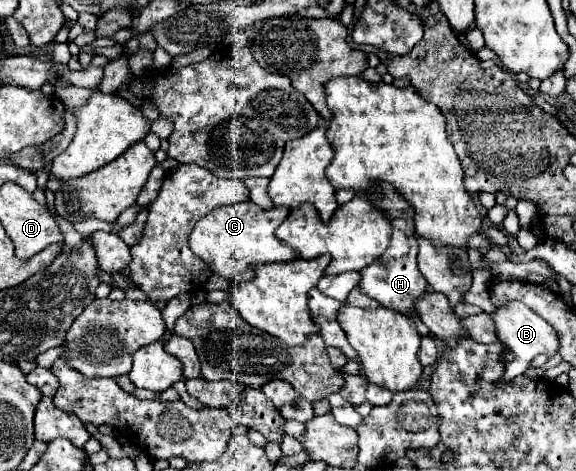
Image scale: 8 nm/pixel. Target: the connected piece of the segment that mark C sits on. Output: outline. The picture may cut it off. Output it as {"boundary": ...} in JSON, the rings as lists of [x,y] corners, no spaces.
{"boundary":[[[240,202],[232,206],[220,206],[196,222],[190,234],[190,248],[218,274],[234,284],[244,284],[254,278],[256,264],[274,264],[274,262],[292,262],[298,258],[298,252],[288,244],[280,242],[274,236],[274,230],[290,214],[288,208],[262,210],[254,202]]]}

